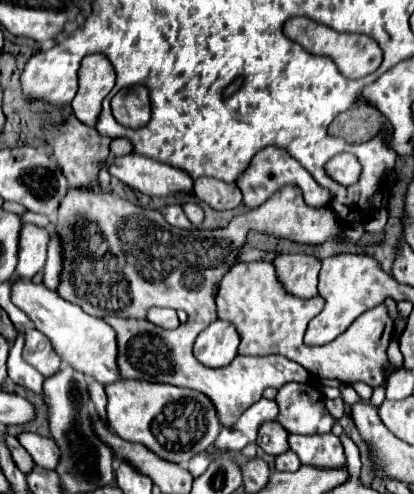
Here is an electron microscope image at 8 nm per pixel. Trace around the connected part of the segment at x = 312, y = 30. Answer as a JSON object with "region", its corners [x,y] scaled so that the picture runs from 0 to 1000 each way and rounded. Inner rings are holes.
{"region":[[[700,36],[686,49],[686,69],[720,85],[729,97],[739,97],[754,109],[787,109],[797,113],[816,142],[836,158],[874,158],[879,150],[903,146],[923,130],[925,105],[918,105],[918,93],[894,77],[894,73],[870,73],[870,69],[821,69],[792,53],[778,53],[749,36]]]}

